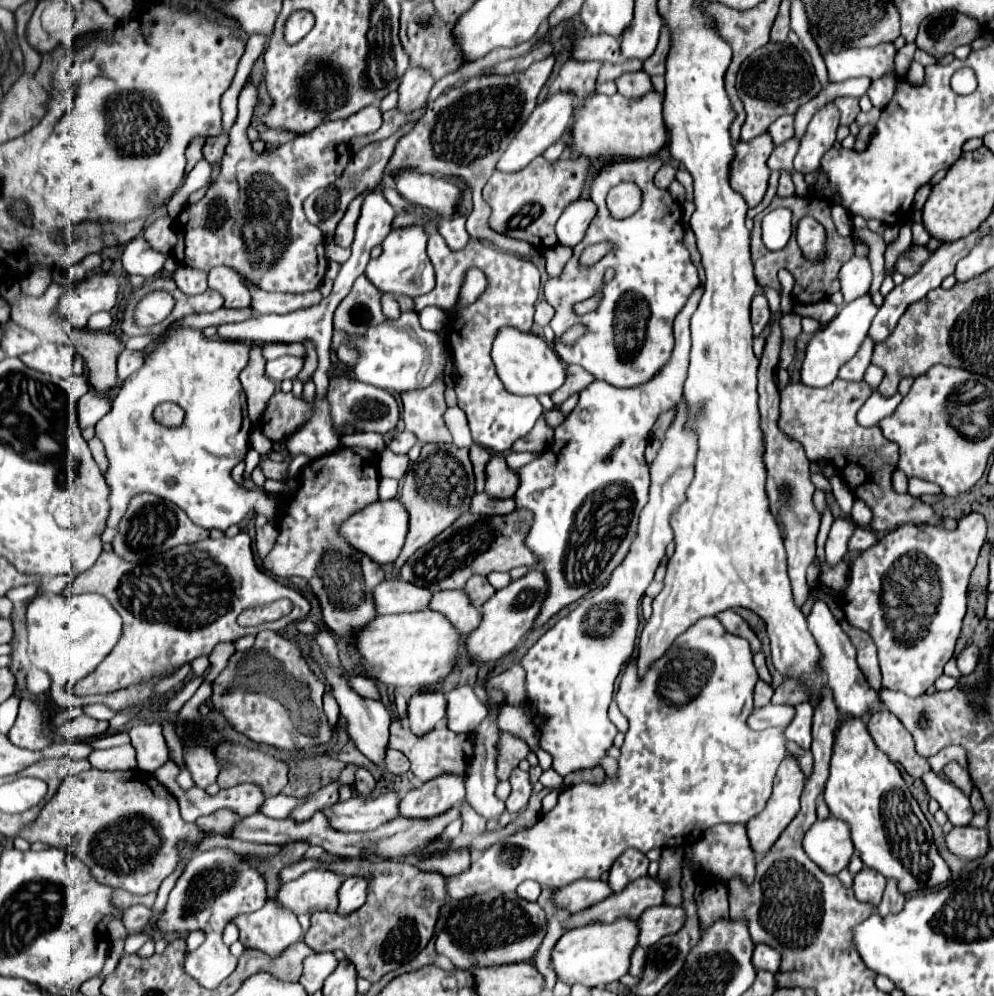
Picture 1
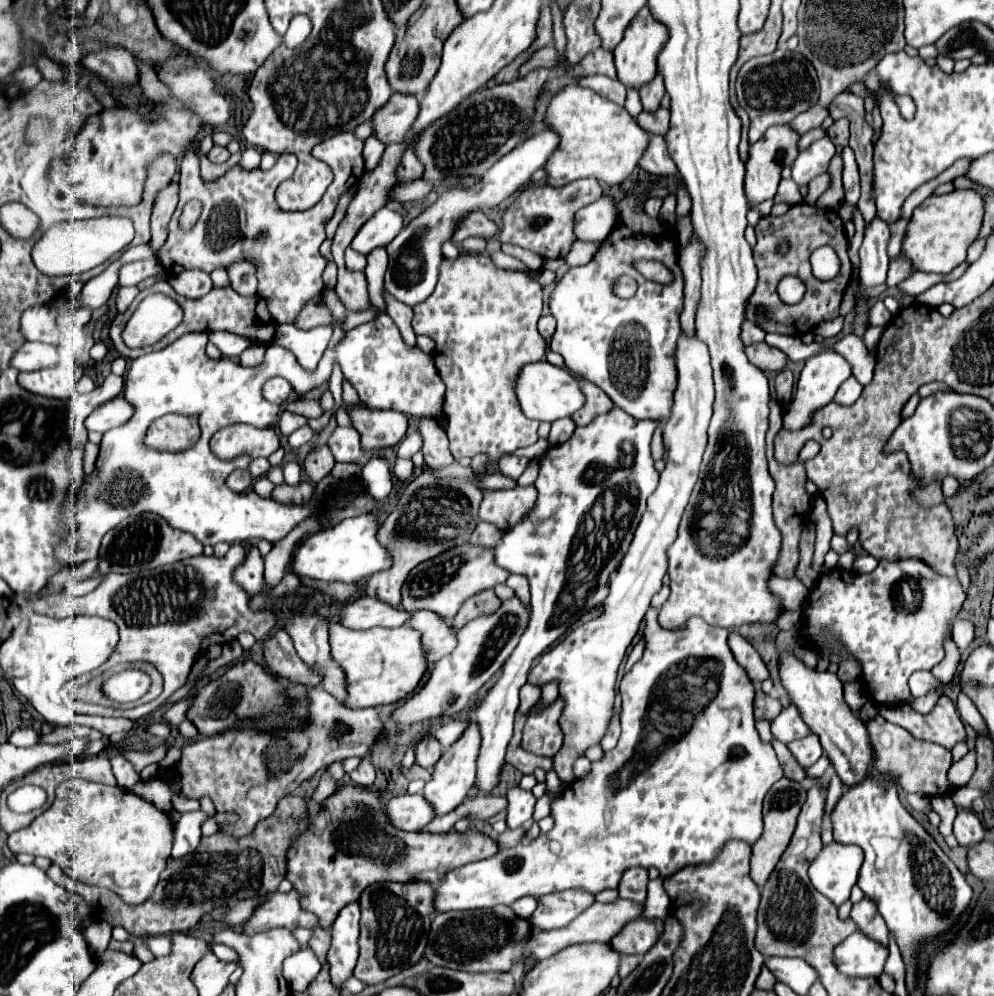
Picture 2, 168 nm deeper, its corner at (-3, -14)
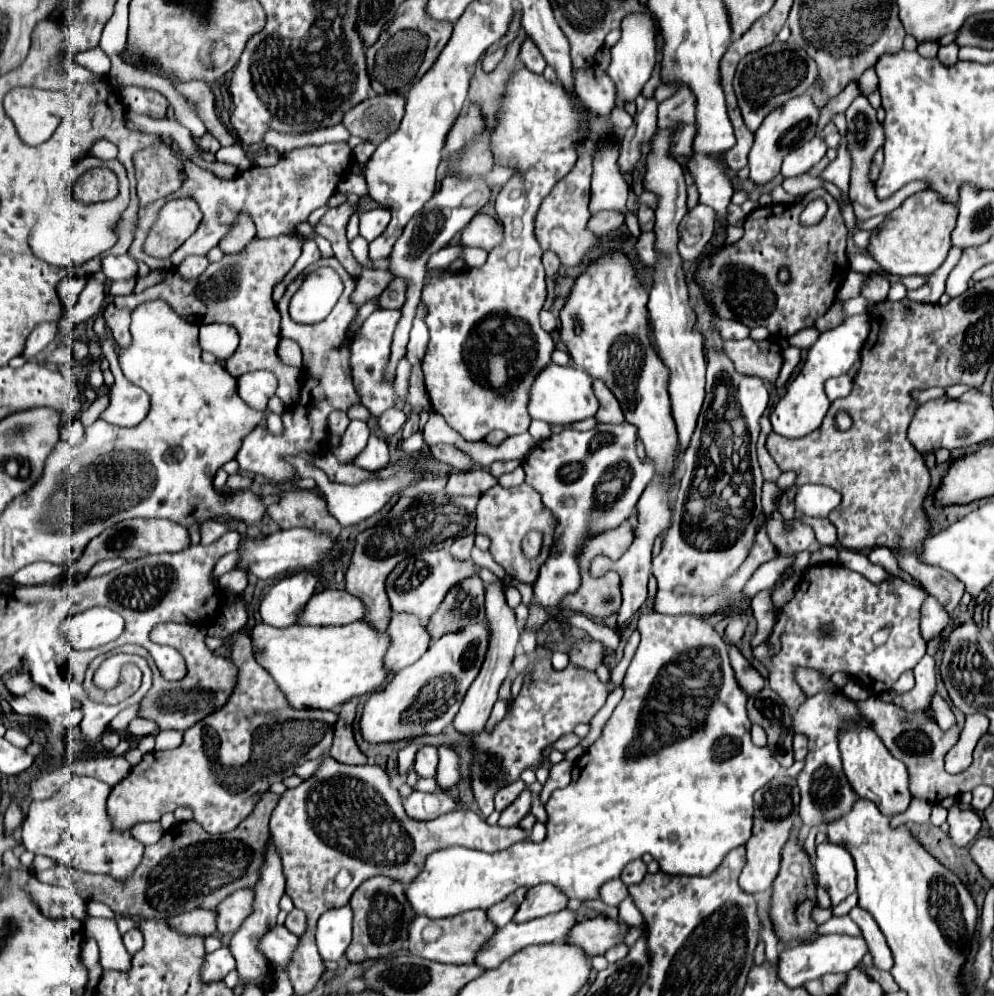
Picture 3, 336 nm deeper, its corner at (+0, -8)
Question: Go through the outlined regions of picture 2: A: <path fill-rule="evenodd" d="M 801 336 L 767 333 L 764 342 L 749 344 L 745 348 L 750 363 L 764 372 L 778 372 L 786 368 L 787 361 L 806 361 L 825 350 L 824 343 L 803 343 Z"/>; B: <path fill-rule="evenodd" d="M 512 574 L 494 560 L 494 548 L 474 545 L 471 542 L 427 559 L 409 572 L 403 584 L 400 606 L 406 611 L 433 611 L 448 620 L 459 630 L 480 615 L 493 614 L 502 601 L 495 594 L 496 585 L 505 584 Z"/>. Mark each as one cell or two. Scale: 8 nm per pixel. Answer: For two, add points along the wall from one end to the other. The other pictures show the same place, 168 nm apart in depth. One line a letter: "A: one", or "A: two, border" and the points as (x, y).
A: two, border (764, 342), (778, 348), (788, 359)
B: two, border (493, 589), (481, 590), (470, 596), (458, 608), (450, 622)

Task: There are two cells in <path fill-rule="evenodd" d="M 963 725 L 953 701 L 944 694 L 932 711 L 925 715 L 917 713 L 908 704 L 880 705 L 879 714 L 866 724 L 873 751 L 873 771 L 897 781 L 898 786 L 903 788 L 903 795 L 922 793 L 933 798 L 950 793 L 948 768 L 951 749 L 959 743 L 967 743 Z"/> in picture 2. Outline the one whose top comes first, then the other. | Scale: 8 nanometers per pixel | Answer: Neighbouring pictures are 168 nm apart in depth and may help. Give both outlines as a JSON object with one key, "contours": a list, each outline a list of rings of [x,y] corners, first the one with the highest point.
{"contours":[[[[942,694],[942,697],[938,699],[932,711],[925,715],[917,713],[917,711],[908,707],[908,704],[890,703],[880,705],[878,715],[883,717],[885,721],[889,721],[889,723],[899,725],[899,727],[909,730],[909,734],[911,734],[915,739],[935,743],[949,751],[959,743],[967,743],[967,735],[965,735],[966,731],[965,727],[963,727],[964,724],[962,720],[960,720],[960,714],[955,710],[953,701],[944,694]]],[[[879,715],[869,720],[866,728],[873,751],[873,771],[897,781],[898,786],[903,788],[903,795],[922,793],[933,798],[952,791],[952,787],[948,783],[951,751],[935,743],[915,739],[909,734],[909,730],[889,723]]]]}

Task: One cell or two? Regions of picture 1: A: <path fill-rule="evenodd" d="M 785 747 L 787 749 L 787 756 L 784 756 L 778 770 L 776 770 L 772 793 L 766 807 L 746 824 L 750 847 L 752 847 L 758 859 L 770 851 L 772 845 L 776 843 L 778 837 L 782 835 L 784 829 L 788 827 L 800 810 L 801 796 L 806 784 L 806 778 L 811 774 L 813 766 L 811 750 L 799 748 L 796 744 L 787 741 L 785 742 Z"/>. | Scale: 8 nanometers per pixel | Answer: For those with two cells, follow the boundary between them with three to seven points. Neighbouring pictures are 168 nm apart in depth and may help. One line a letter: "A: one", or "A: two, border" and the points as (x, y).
A: two, border (787, 754), (793, 758), (806, 776)

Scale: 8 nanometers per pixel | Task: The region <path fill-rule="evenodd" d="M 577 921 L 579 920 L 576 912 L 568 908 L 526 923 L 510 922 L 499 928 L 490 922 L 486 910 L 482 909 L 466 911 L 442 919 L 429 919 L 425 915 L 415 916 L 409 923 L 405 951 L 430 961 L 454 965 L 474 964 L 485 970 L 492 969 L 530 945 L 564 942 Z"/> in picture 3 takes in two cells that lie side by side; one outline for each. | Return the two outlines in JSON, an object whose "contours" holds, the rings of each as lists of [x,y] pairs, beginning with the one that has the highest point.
{"contours":[[[[565,908],[562,911],[557,911],[557,913],[526,921],[526,923],[510,922],[510,924],[495,929],[493,936],[486,941],[481,952],[477,953],[473,964],[477,967],[483,967],[485,970],[492,969],[501,965],[502,961],[505,961],[506,958],[513,957],[514,953],[530,945],[564,942],[568,932],[570,932],[570,929],[572,929],[577,921],[579,920],[576,912]]],[[[482,909],[466,911],[442,919],[429,919],[425,915],[415,916],[409,923],[405,951],[430,961],[454,965],[473,964],[477,953],[481,952],[496,928],[487,917],[486,910]]]]}

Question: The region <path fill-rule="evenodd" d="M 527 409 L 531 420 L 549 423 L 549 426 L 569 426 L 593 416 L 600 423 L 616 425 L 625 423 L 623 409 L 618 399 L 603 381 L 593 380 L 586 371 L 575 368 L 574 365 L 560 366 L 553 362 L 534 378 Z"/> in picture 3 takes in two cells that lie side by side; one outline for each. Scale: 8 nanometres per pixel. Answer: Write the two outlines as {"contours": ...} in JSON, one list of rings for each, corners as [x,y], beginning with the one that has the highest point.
{"contours":[[[[550,362],[534,378],[527,406],[531,420],[549,423],[549,426],[569,426],[583,419],[596,416],[599,401],[593,390],[593,378],[586,371],[574,365],[560,366]]],[[[593,380],[593,390],[599,401],[598,412],[595,418],[600,423],[621,425],[625,423],[623,409],[618,399],[603,381]]]]}

